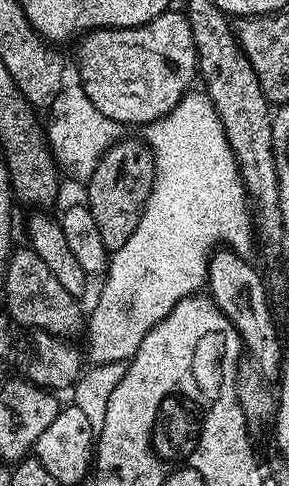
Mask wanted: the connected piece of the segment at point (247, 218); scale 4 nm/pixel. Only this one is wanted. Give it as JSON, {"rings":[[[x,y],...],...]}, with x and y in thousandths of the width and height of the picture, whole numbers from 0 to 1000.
{"rings":[[[661,183],[609,214],[609,222],[595,222],[595,230],[581,230],[554,247],[540,247],[502,261],[498,276],[505,276],[498,278],[498,290],[522,321],[533,325],[533,385],[512,403],[498,436],[484,444],[484,461],[471,461],[471,477],[457,477],[457,486],[443,486],[443,502],[429,502],[429,510],[391,516],[377,525],[374,553],[349,574],[349,580],[356,578],[353,599],[339,605],[339,623],[329,626],[325,640],[315,646],[308,640],[304,669],[291,679],[294,693],[311,693],[308,743],[339,751],[436,745],[460,737],[467,724],[484,716],[498,691],[512,691],[512,683],[526,683],[526,675],[540,675],[540,667],[554,667],[554,658],[567,658],[567,650],[581,650],[581,642],[595,642],[595,634],[609,634],[609,626],[623,617],[682,607],[696,599],[685,595],[696,588],[702,595],[716,586],[713,549],[727,545],[727,527],[744,521],[758,502],[851,527],[862,525],[865,490],[872,498],[872,426],[858,414],[851,385],[837,381],[837,364],[824,352],[824,333],[813,329],[803,305],[789,296],[789,280],[775,272],[775,255],[761,255],[761,239],[747,230],[727,200],[696,183]]]}

